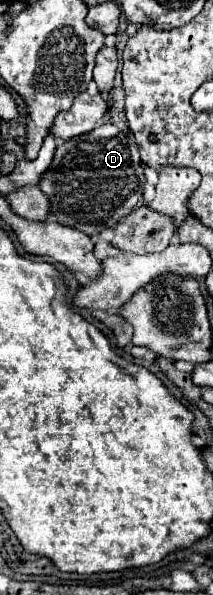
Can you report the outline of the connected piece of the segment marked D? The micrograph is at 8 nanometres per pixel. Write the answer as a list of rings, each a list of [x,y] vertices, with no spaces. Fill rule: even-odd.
[[[110,122],[62,142],[56,148],[50,168],[38,182],[50,200],[50,218],[58,224],[78,228],[88,236],[96,236],[126,218],[142,202],[144,184],[140,150],[132,134]]]

